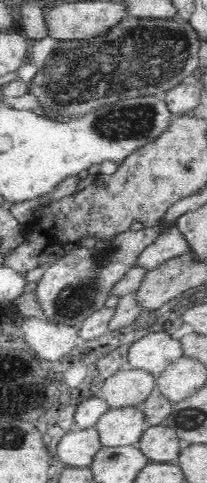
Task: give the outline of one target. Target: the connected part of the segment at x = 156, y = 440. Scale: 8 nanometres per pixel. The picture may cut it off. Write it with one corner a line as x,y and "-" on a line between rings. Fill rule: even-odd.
162,423
143,429
136,445
150,462
169,463
175,462
182,442
175,429

